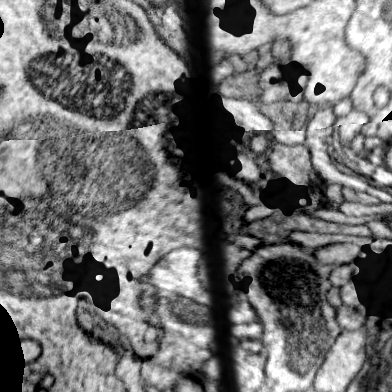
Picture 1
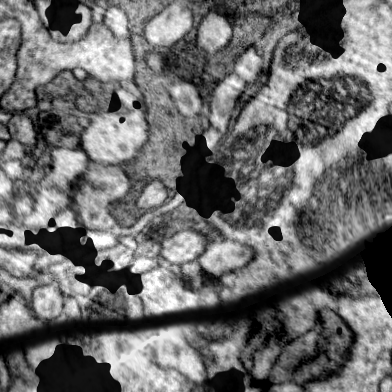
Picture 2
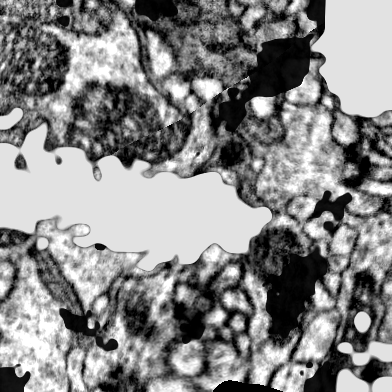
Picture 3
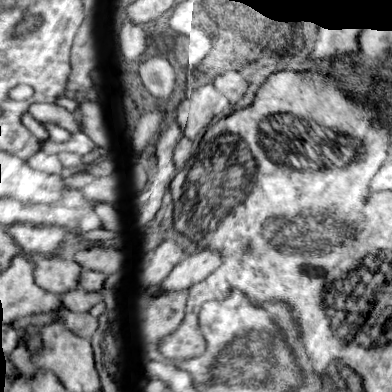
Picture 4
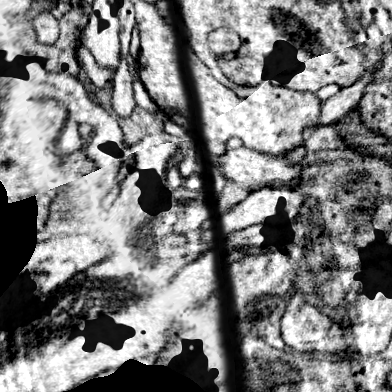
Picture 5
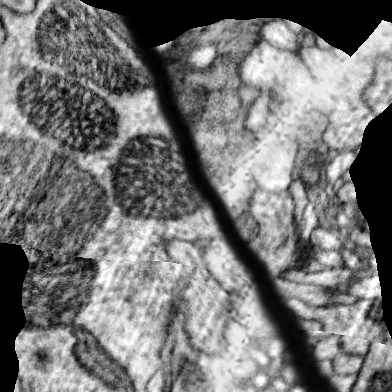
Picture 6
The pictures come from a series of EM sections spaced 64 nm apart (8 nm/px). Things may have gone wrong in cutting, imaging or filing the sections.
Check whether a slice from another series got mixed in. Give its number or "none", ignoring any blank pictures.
5

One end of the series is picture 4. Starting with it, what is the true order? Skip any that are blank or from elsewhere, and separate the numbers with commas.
4, 2, 1, 6, 3

